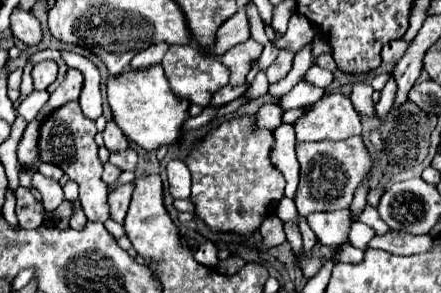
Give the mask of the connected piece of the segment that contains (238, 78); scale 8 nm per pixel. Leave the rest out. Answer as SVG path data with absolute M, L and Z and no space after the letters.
M247 39L235 47L231 47L225 55L221 55L219 59L223 61L223 65L229 65L231 69L231 81L229 85L243 85L245 83L245 75L251 69L251 61L257 59L261 55L263 47L259 43L255 43L253 39Z

